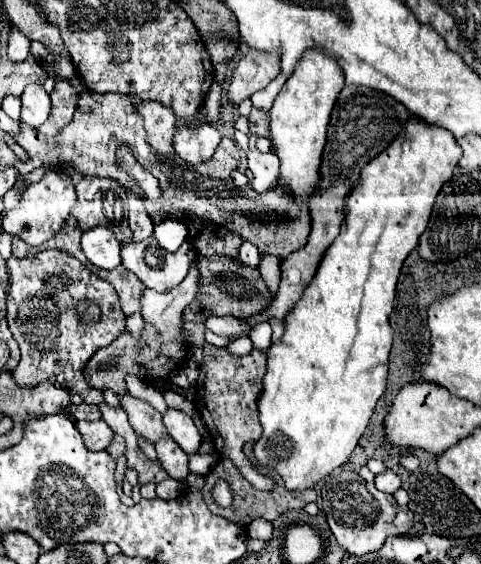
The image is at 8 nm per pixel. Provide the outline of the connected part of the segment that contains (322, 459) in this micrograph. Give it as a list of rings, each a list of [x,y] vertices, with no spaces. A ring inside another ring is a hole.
[[[421,120],[421,124],[409,124],[409,128],[405,128],[405,134],[397,136],[397,140],[393,140],[393,144],[389,144],[389,148],[385,152],[381,152],[381,156],[377,156],[377,160],[371,160],[369,164],[365,164],[365,168],[361,170],[357,186],[347,196],[347,216],[345,216],[345,222],[343,222],[343,228],[341,228],[339,236],[325,250],[325,256],[321,258],[317,274],[315,274],[313,282],[309,284],[309,288],[305,288],[301,300],[283,318],[285,332],[283,332],[281,340],[273,342],[271,348],[267,350],[267,372],[263,376],[263,390],[261,390],[259,400],[257,400],[263,434],[255,442],[253,454],[255,454],[255,460],[257,460],[259,468],[269,468],[271,472],[279,474],[279,478],[283,480],[283,486],[285,486],[287,492],[313,488],[323,476],[327,476],[335,468],[343,466],[349,460],[349,456],[353,454],[359,438],[363,436],[363,432],[365,432],[365,428],[369,424],[369,418],[375,412],[375,404],[383,396],[385,386],[387,386],[387,362],[389,362],[389,350],[391,350],[391,340],[393,340],[393,328],[389,326],[389,314],[391,314],[393,302],[395,302],[395,286],[397,286],[397,278],[399,278],[399,272],[401,272],[401,264],[409,256],[409,252],[417,246],[419,236],[421,236],[421,232],[425,230],[425,226],[427,226],[427,222],[431,218],[435,198],[437,198],[441,186],[453,176],[453,170],[455,170],[459,158],[461,158],[461,146],[453,138],[453,134],[445,132],[443,128],[429,126],[429,124],[425,124]]]

